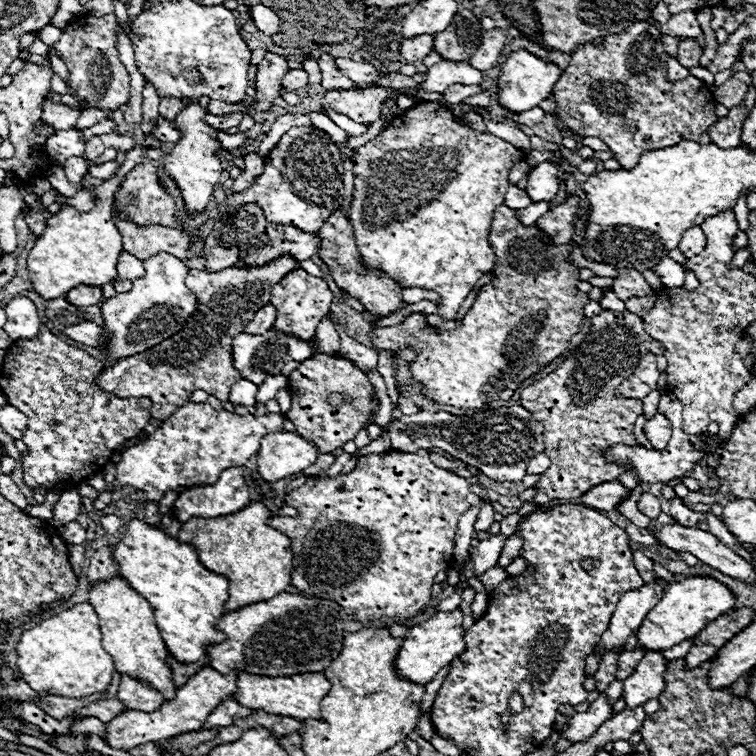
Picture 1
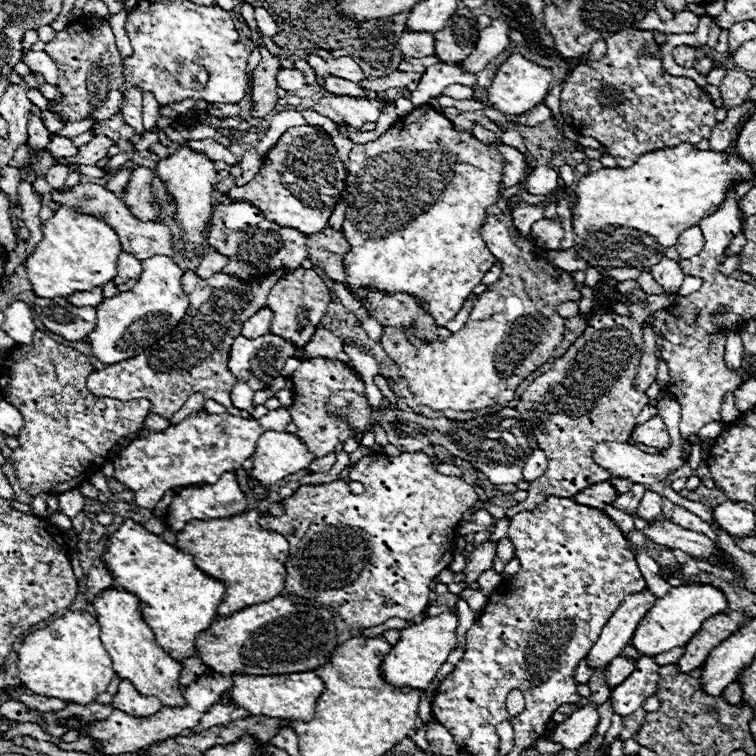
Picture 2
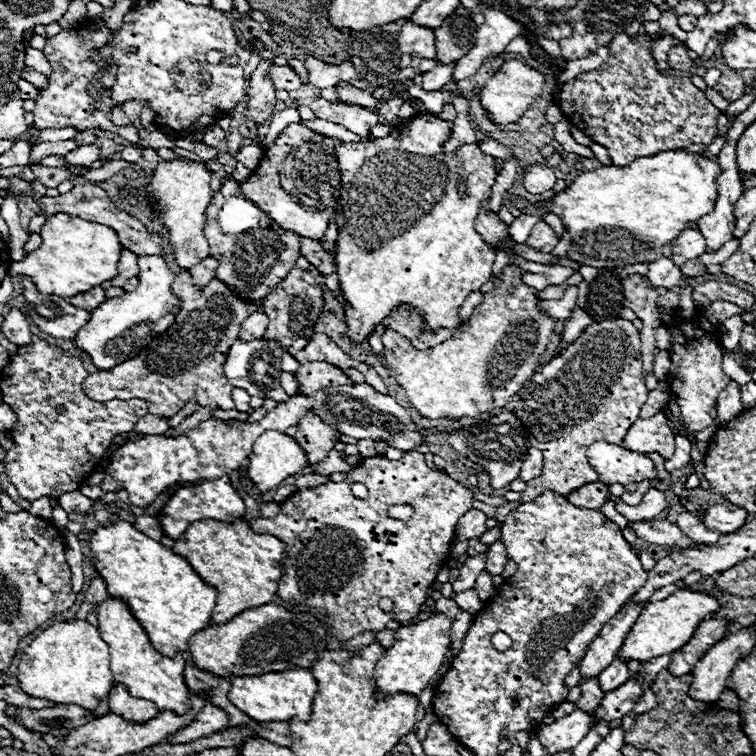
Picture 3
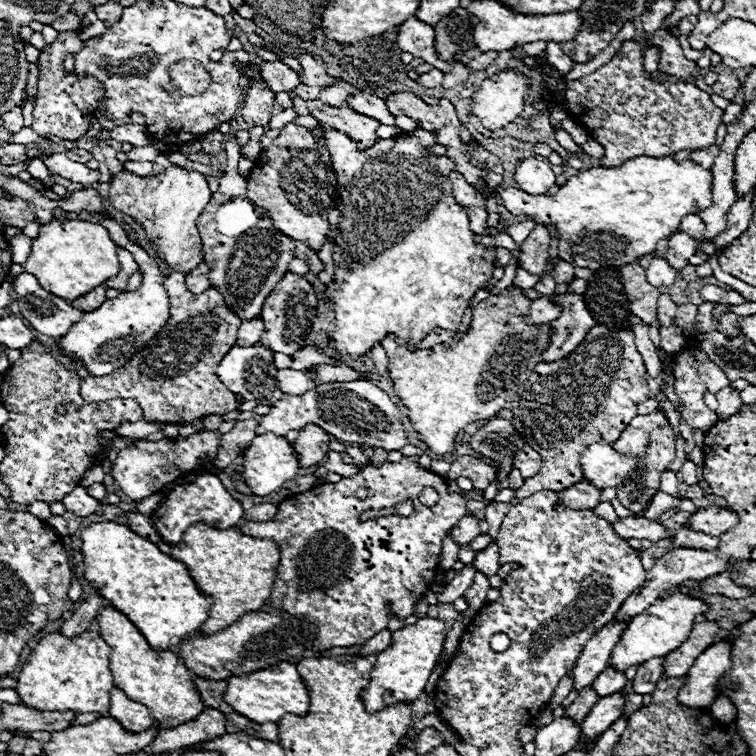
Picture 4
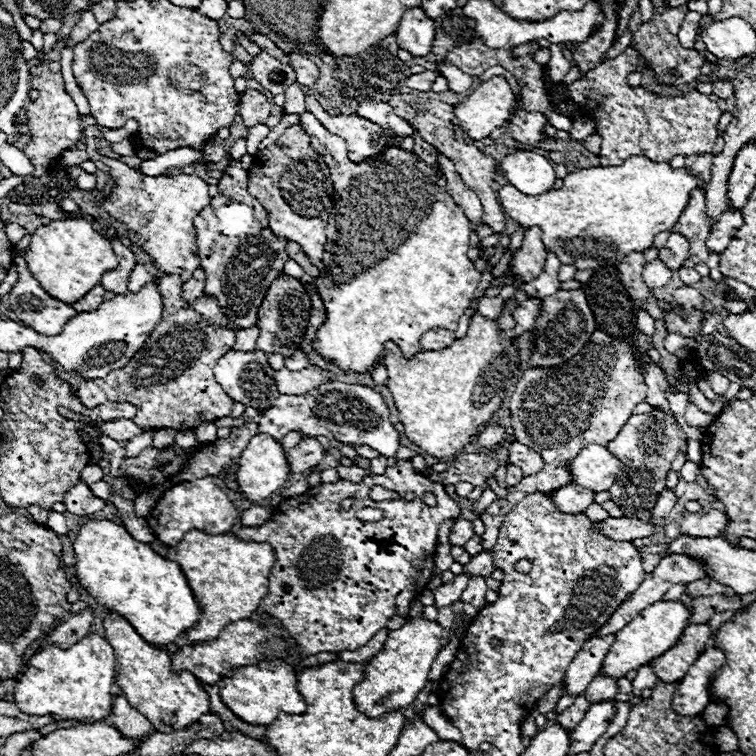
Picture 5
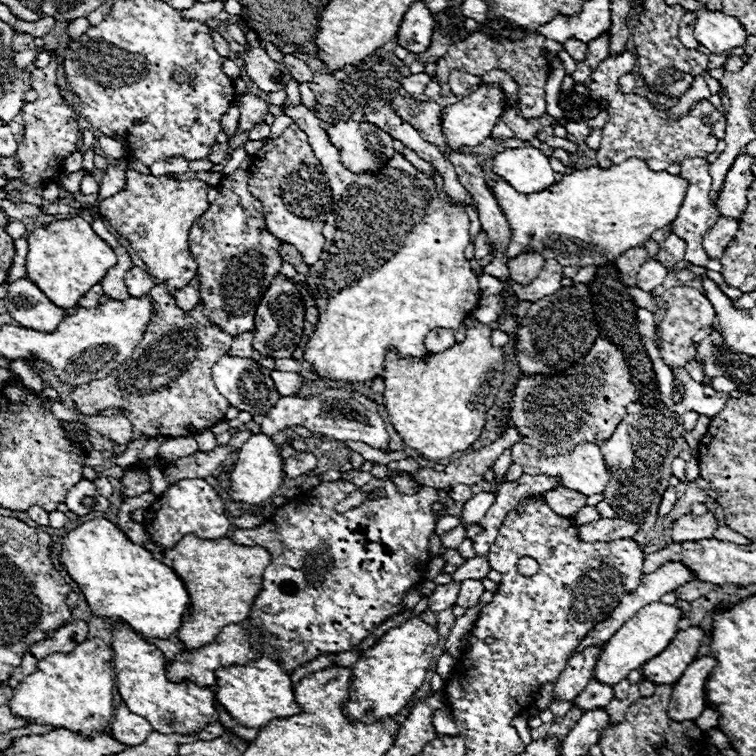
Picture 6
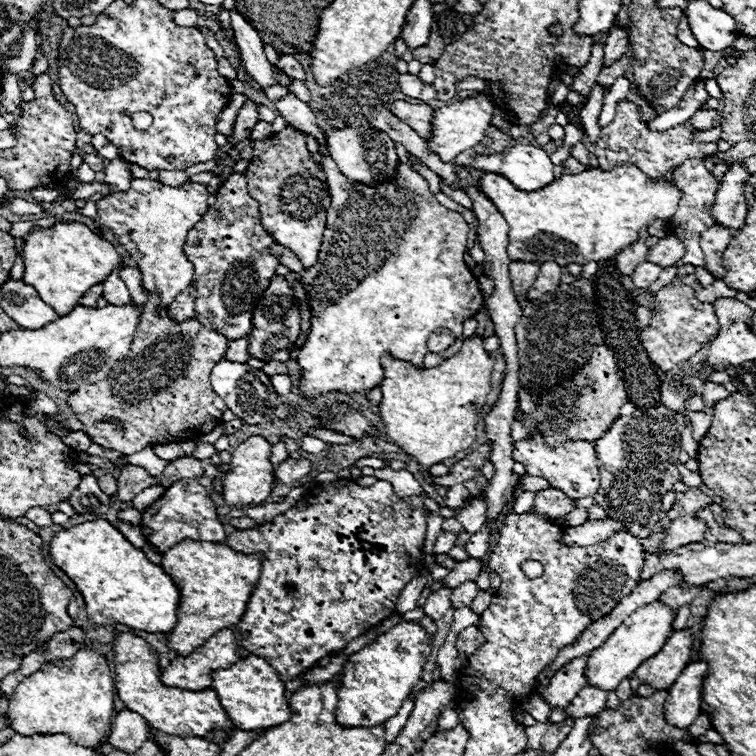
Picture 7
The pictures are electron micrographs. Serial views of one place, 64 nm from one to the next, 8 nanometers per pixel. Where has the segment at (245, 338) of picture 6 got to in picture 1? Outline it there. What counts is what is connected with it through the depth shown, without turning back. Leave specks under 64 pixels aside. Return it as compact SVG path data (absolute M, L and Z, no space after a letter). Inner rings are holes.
M266 304L260 308L260 312L256 312L252 324L248 324L248 328L244 332L248 334L264 334L266 330L270 330L274 326L276 320L276 308L272 304Z

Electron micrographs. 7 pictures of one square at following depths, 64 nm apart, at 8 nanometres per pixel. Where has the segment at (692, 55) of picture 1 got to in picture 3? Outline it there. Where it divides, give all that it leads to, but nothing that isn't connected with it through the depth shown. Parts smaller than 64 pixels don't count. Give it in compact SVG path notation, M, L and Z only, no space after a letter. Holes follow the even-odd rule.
M674 46L670 50L670 54L668 54L668 62L678 72L690 72L692 66L694 66L694 62L690 60L690 56L688 56L688 52L686 52L684 46Z

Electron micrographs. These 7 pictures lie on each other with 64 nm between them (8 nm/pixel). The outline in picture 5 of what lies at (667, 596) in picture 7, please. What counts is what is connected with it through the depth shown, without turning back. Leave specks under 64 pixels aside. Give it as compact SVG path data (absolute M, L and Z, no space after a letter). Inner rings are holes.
M702 578L702 580L696 580L696 582L690 582L686 586L686 592L694 598L694 596L712 596L712 594L724 594L726 592L726 586L712 580L712 578Z

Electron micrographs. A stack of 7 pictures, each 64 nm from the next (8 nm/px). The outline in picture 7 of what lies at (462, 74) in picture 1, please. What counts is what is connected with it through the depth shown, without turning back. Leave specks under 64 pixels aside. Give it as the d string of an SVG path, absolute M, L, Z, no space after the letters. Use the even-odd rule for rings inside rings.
M400 74L398 86L400 86L400 90L402 90L406 96L410 96L410 98L420 98L420 92L422 92L422 88L424 88L424 82L422 82L418 76L414 76L414 74Z

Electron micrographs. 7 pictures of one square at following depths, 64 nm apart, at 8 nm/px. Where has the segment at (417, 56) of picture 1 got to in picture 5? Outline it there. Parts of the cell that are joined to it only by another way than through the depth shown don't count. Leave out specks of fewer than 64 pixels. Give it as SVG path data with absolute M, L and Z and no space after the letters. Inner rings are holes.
M412 8L412 12L406 12L404 20L400 20L396 38L402 50L412 56L426 56L434 42L434 22L424 16L422 8ZM438 62L436 64L438 72L450 80L450 90L454 92L466 92L472 86L472 76L464 74L460 68L448 64L448 62Z

